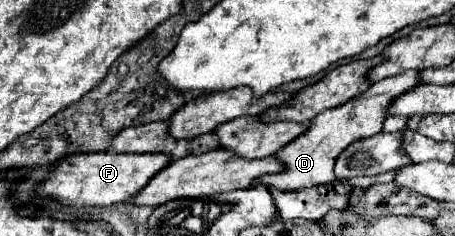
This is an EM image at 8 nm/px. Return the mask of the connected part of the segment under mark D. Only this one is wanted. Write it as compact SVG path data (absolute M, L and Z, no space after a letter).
M405 71L405 73L399 73L395 77L387 77L383 81L373 83L365 93L353 97L351 101L347 101L347 103L343 103L335 109L323 111L321 115L317 115L309 123L307 131L303 131L297 139L293 139L291 143L287 143L283 149L279 149L275 153L275 157L283 163L283 171L259 177L251 183L251 187L265 185L265 187L277 187L281 191L295 191L295 189L315 187L315 185L337 183L339 179L333 173L333 165L335 165L337 155L347 145L351 145L353 141L379 133L381 127L383 127L383 121L385 121L387 105L397 95L413 89L417 85L417 77L419 77L419 73L415 73L415 71Z

